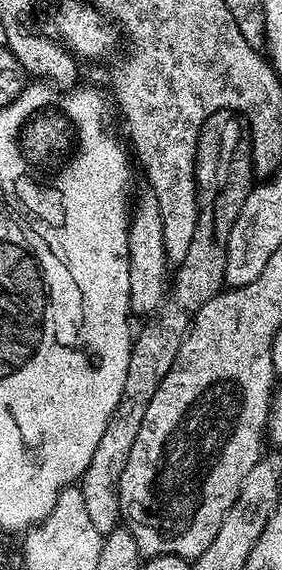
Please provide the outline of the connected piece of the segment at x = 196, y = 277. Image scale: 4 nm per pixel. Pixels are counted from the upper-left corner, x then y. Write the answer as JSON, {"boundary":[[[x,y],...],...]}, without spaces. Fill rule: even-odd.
{"boundary":[[[215,109],[198,130],[198,148],[194,158],[194,185],[198,189],[198,216],[196,233],[192,233],[192,242],[188,244],[188,253],[184,261],[176,265],[172,282],[165,292],[162,306],[158,308],[154,319],[142,332],[133,336],[128,357],[128,377],[124,377],[124,393],[120,393],[120,405],[108,417],[108,426],[100,436],[100,445],[84,469],[80,486],[84,497],[84,506],[88,518],[96,533],[103,537],[113,533],[120,526],[122,510],[118,500],[120,473],[128,465],[128,453],[132,453],[132,441],[144,425],[144,413],[148,413],[148,404],[160,381],[168,377],[172,361],[190,329],[190,321],[201,307],[226,287],[224,265],[228,261],[228,233],[244,209],[244,201],[251,187],[255,186],[254,162],[250,159],[250,137],[245,122],[233,110]]]}

